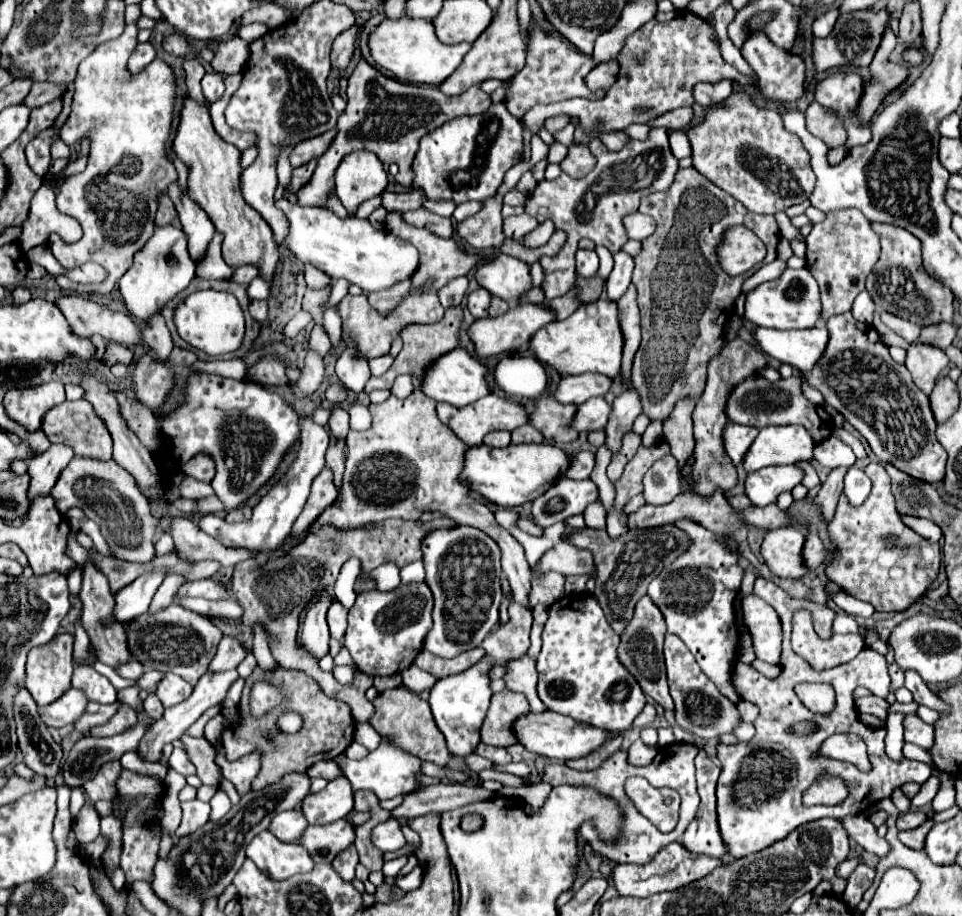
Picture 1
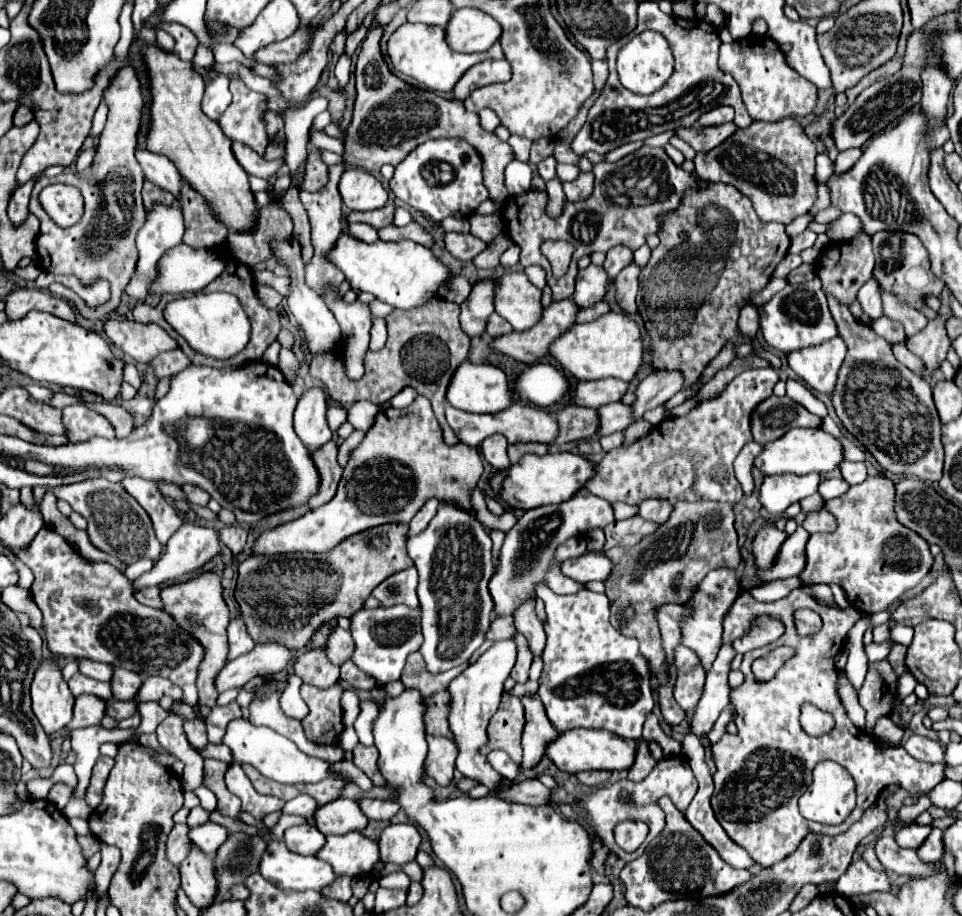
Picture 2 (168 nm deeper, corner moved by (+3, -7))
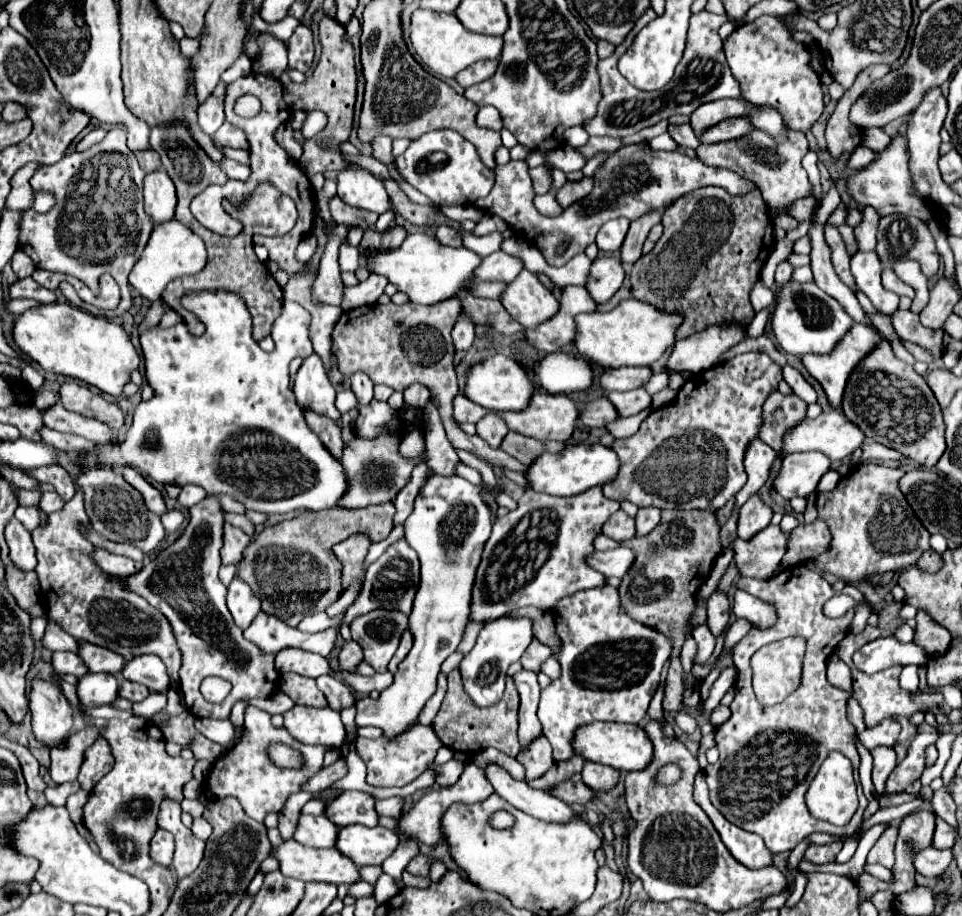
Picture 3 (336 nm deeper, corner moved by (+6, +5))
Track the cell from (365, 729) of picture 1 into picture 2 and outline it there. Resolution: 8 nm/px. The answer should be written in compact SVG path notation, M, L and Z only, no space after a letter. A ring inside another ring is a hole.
M358 742L356 748L352 750L352 754L354 754L354 764L366 772L366 776L374 782L374 786L384 786L384 778L376 766L378 750L374 746L364 746Z

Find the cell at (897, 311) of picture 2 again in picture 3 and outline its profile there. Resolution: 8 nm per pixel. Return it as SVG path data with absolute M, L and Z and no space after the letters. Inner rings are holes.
M885 266L885 270L883 270L883 286L887 286L891 292L895 292L899 296L915 298L915 290L909 284L905 284L903 280L899 280L889 266Z

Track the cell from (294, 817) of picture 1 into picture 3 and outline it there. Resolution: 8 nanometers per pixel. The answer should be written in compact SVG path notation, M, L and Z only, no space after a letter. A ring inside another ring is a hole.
M301 816L293 838L311 848L333 848L339 834L339 826L327 820L327 816Z

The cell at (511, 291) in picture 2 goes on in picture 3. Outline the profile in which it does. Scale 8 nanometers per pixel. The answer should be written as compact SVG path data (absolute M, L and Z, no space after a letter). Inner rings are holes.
M523 270L501 296L505 310L527 330L547 322L559 310L557 296L545 288L535 274Z

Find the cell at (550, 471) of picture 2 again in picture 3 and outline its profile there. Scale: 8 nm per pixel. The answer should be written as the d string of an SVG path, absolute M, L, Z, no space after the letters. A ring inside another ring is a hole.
M581 442L581 444L567 444L563 452L559 454L543 454L535 464L529 466L529 472L525 474L531 488L537 492L545 492L551 496L575 496L585 492L587 488L603 486L607 480L615 480L619 472L619 458L617 454L603 446L593 442Z

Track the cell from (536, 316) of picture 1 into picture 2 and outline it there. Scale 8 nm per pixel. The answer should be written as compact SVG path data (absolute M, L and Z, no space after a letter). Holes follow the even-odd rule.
M574 300L552 302L542 310L542 320L528 328L526 332L510 332L492 340L490 348L498 354L506 354L518 362L534 364L538 358L548 354L548 346L564 334L576 316L578 306Z

